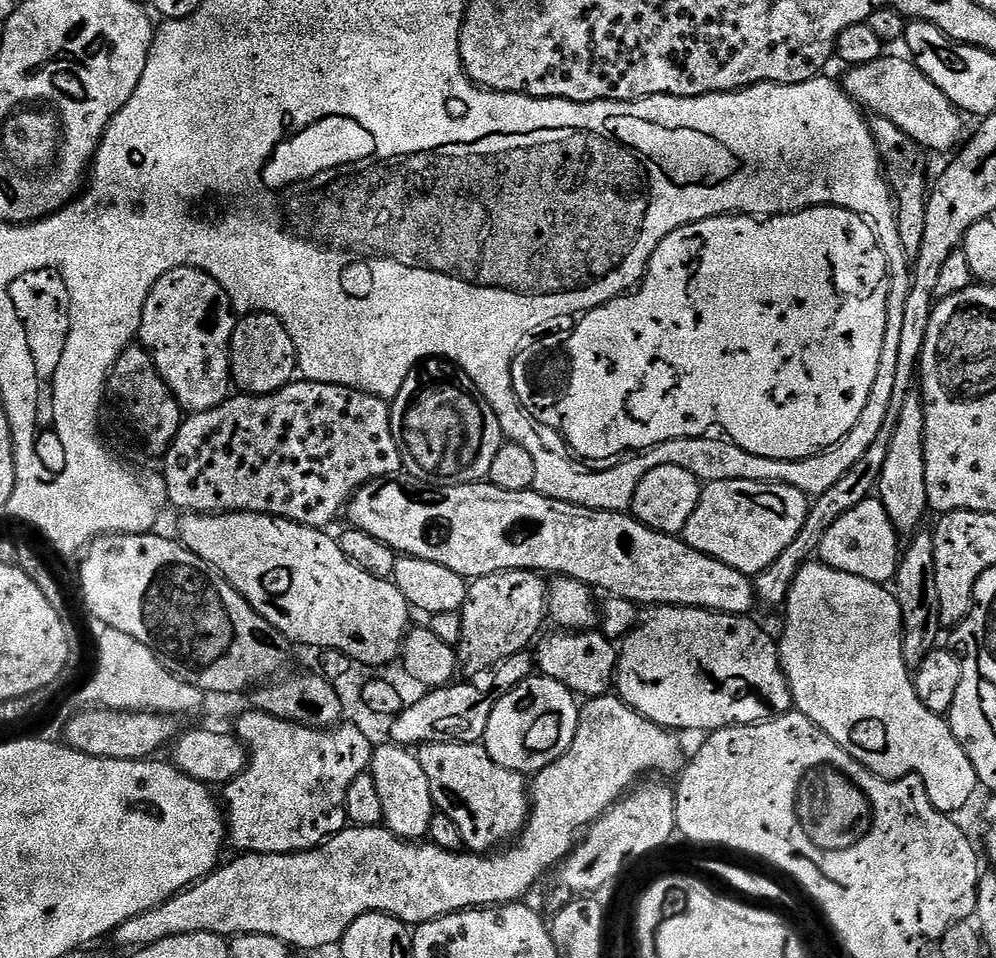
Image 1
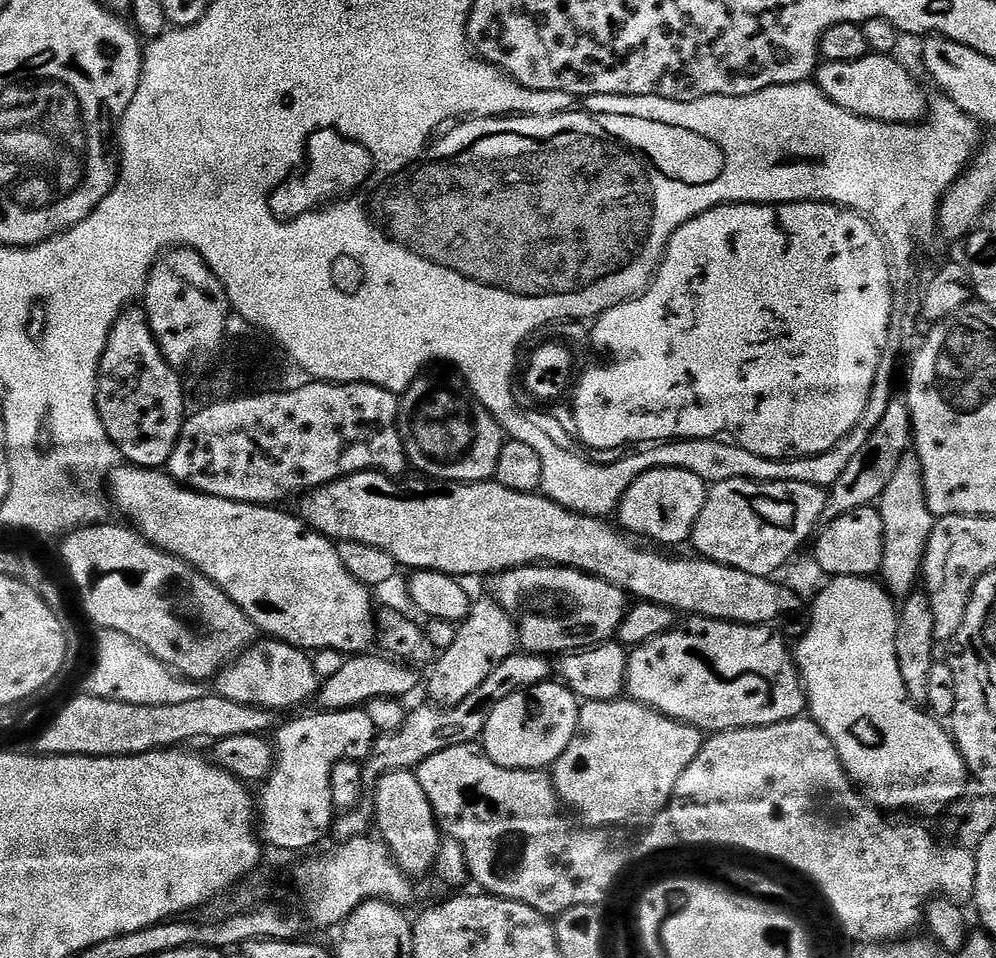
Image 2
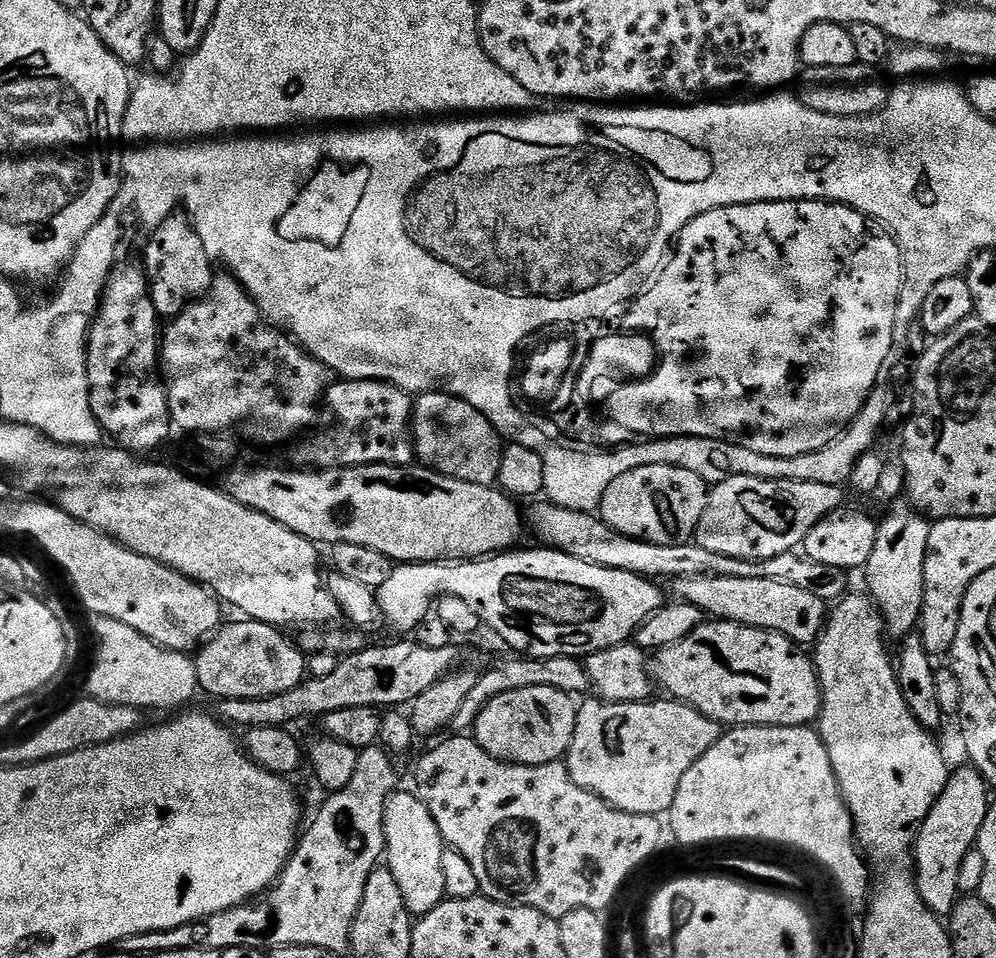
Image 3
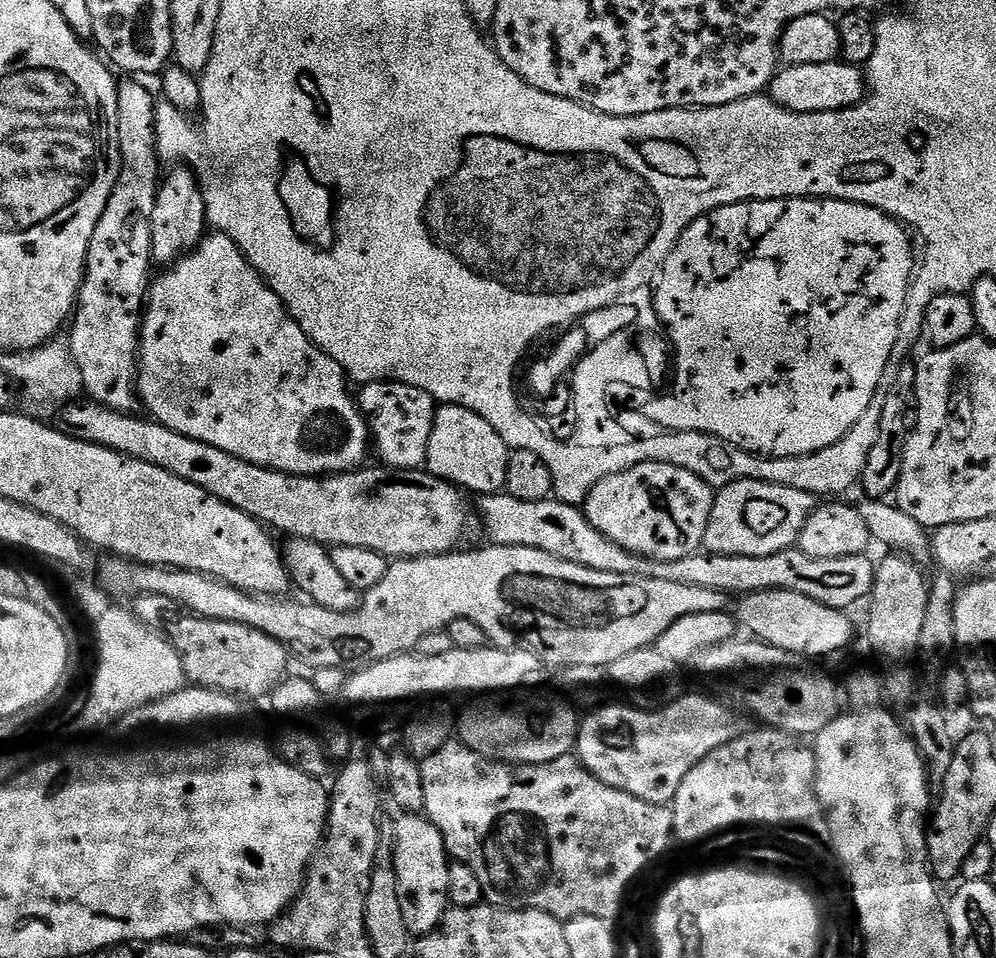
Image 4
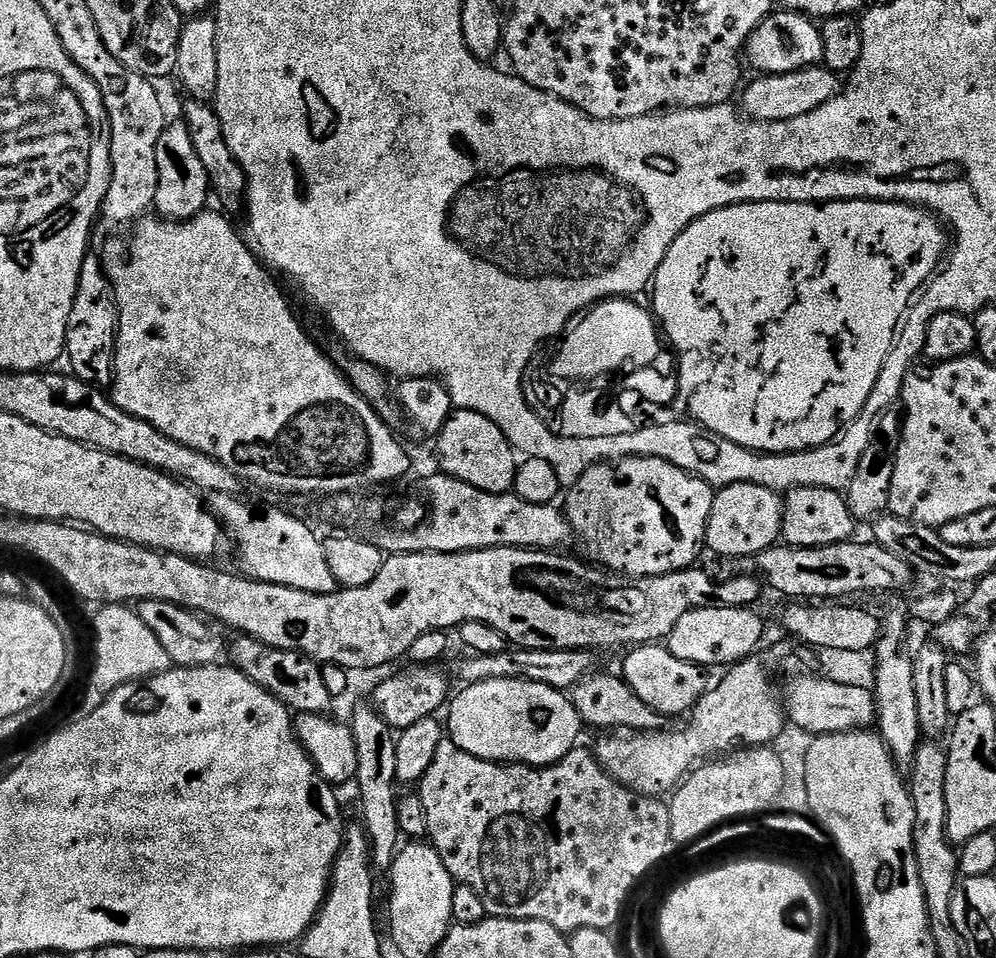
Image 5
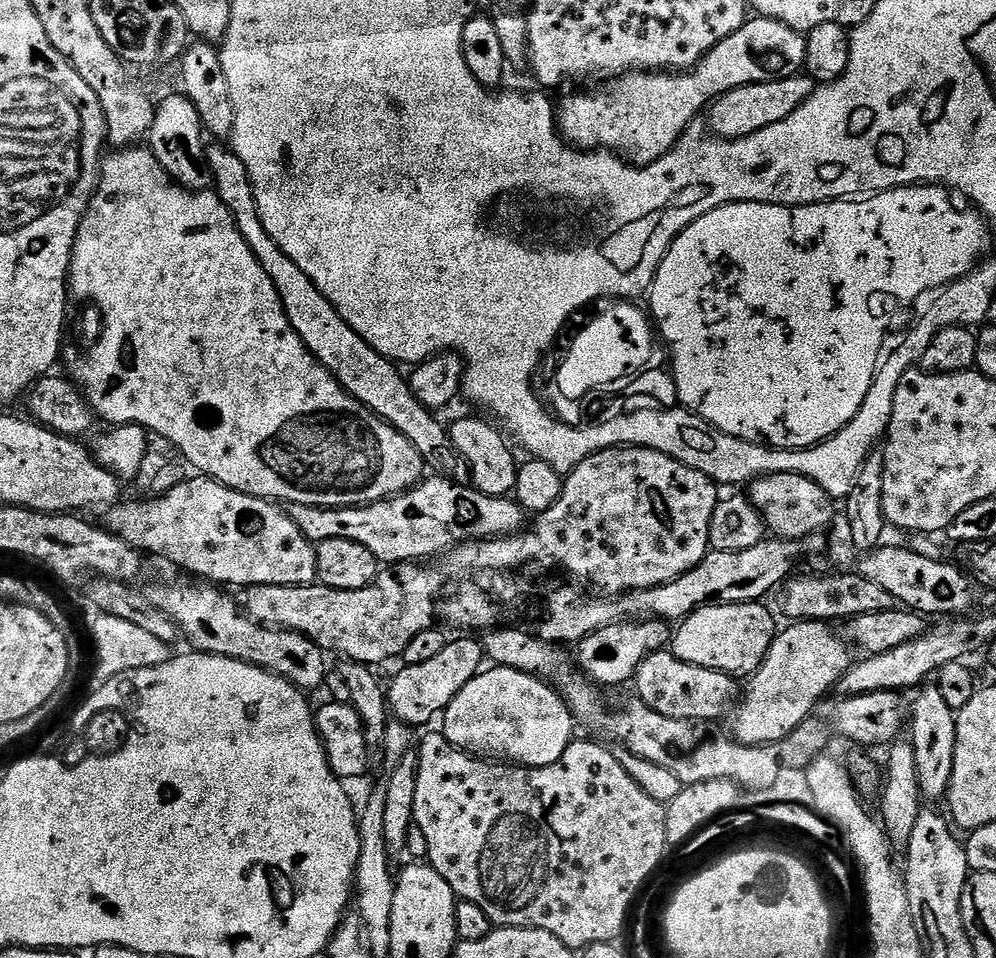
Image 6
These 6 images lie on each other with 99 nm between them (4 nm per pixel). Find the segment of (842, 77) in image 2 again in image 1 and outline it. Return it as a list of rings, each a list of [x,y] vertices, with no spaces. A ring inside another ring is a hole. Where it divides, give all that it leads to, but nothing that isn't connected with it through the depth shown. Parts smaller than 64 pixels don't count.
[[[885,54],[874,62],[866,62],[857,68],[849,67],[842,79],[846,95],[869,113],[894,122],[906,135],[913,136],[921,149],[929,153],[940,152],[947,144],[952,150],[959,149],[965,139],[965,117],[946,98],[946,94],[942,94],[942,90],[938,90],[938,86],[934,86],[934,82],[930,82],[922,70],[918,70],[911,59],[901,56]]]

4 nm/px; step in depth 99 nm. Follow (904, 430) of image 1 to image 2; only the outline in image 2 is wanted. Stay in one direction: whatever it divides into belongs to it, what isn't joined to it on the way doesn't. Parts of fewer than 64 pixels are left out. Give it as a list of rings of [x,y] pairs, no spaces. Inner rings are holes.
[[[909,450],[898,462],[898,468],[891,475],[890,483],[886,485],[886,490],[882,490],[878,507],[884,527],[882,583],[893,597],[903,598],[917,587],[921,579],[924,551],[928,548],[928,539],[934,523],[934,517],[924,493],[922,466],[915,451]]]

